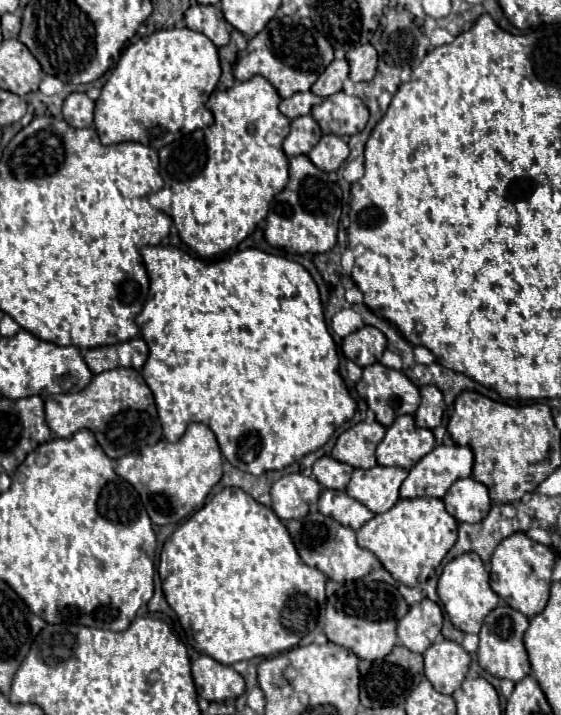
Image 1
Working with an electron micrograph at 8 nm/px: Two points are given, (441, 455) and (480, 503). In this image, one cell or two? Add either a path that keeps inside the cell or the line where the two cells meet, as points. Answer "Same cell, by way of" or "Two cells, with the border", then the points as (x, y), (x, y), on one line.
Two cells, with the border (443, 499), (443, 497), (446, 495), (446, 492), (449, 491), (450, 486), (452, 486), (452, 484), (454, 484), (456, 480), (471, 477)

